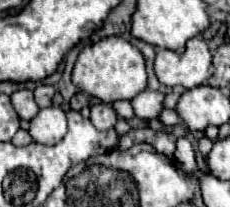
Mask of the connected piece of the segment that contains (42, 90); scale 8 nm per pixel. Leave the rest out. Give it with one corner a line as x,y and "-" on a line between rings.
39,85
35,89
35,101
39,107
51,107
55,97
55,87
53,85

